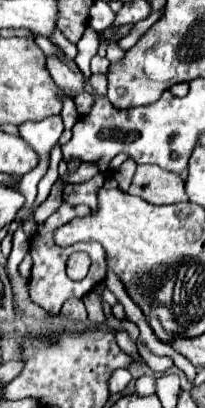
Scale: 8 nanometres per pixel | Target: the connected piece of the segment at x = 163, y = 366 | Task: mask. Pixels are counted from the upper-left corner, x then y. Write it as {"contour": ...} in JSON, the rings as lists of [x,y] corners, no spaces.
{"contour":[[[138,340],[138,352],[140,352],[140,356],[144,358],[144,362],[154,370],[154,372],[166,372],[168,368],[172,368],[174,366],[174,362],[170,360],[170,358],[160,358],[160,356],[154,356],[140,340]]]}

